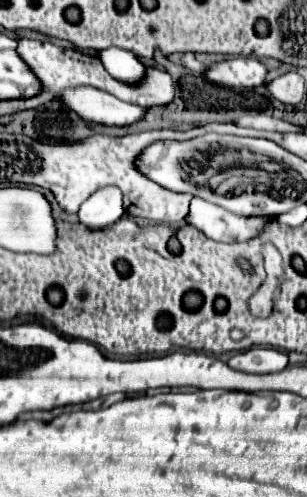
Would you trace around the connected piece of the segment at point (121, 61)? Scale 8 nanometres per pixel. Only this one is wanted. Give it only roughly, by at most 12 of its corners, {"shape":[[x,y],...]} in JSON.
{"shape":[[124,48],[98,52],[114,80],[138,86],[146,66]]}

